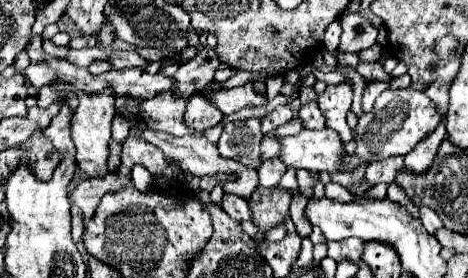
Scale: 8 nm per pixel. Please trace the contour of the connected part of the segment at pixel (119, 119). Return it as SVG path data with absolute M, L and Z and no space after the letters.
M115 116L112 121L112 138L120 144L124 144L124 140L128 138L130 123L128 119L122 116Z

